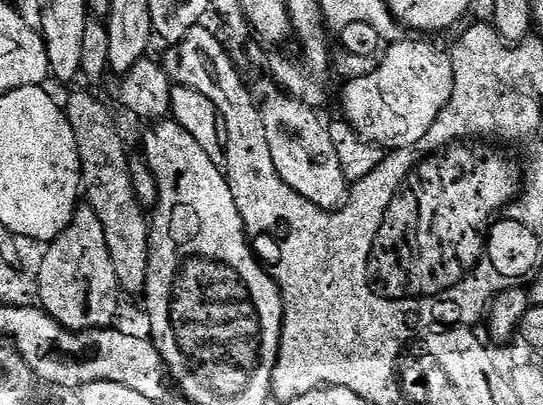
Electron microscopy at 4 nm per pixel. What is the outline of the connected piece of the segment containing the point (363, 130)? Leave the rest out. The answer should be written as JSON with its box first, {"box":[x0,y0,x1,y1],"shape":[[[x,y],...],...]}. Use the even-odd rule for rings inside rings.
{"box":[342,37,454,149],"shape":[[[403,37],[397,43],[389,44],[381,52],[378,59],[378,67],[366,77],[358,77],[347,82],[342,88],[342,111],[345,122],[358,134],[361,139],[369,143],[375,143],[383,149],[397,149],[399,147],[411,147],[432,129],[432,121],[448,105],[452,97],[452,85],[454,74],[452,73],[452,61],[450,51],[441,51],[434,43],[425,43],[422,37]]]}

